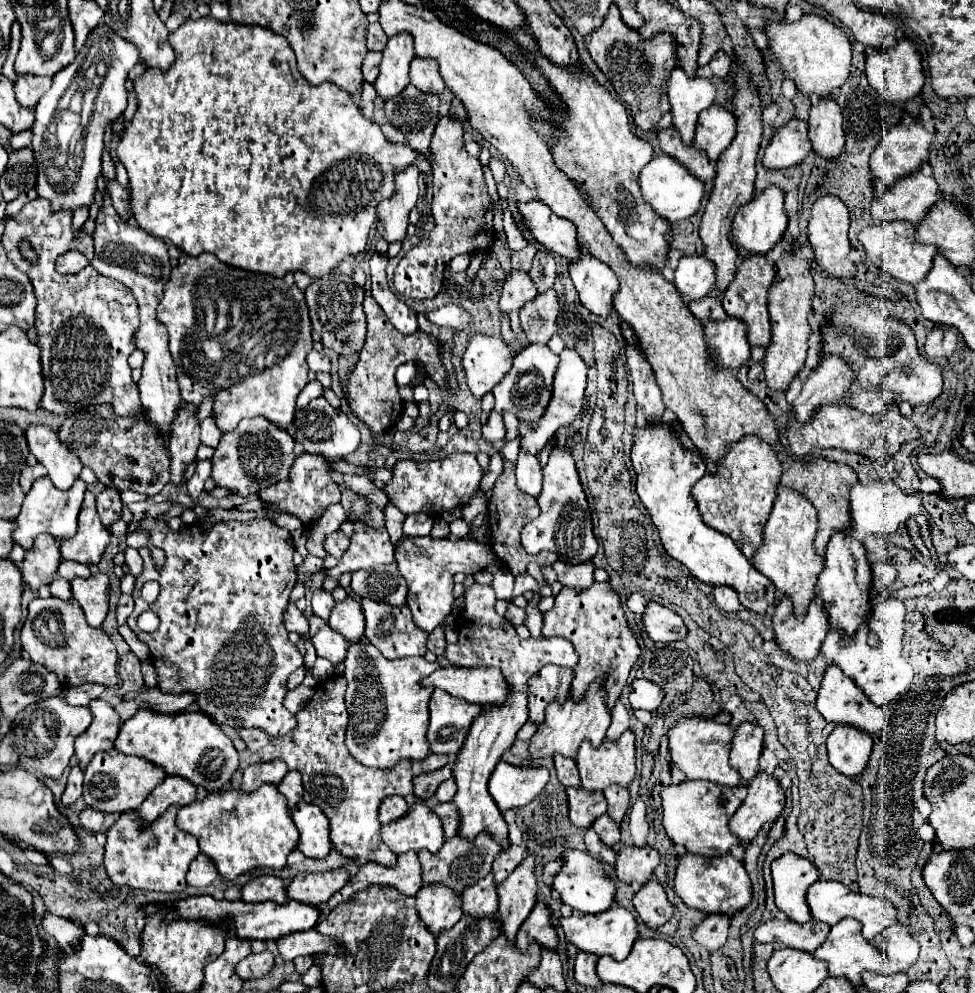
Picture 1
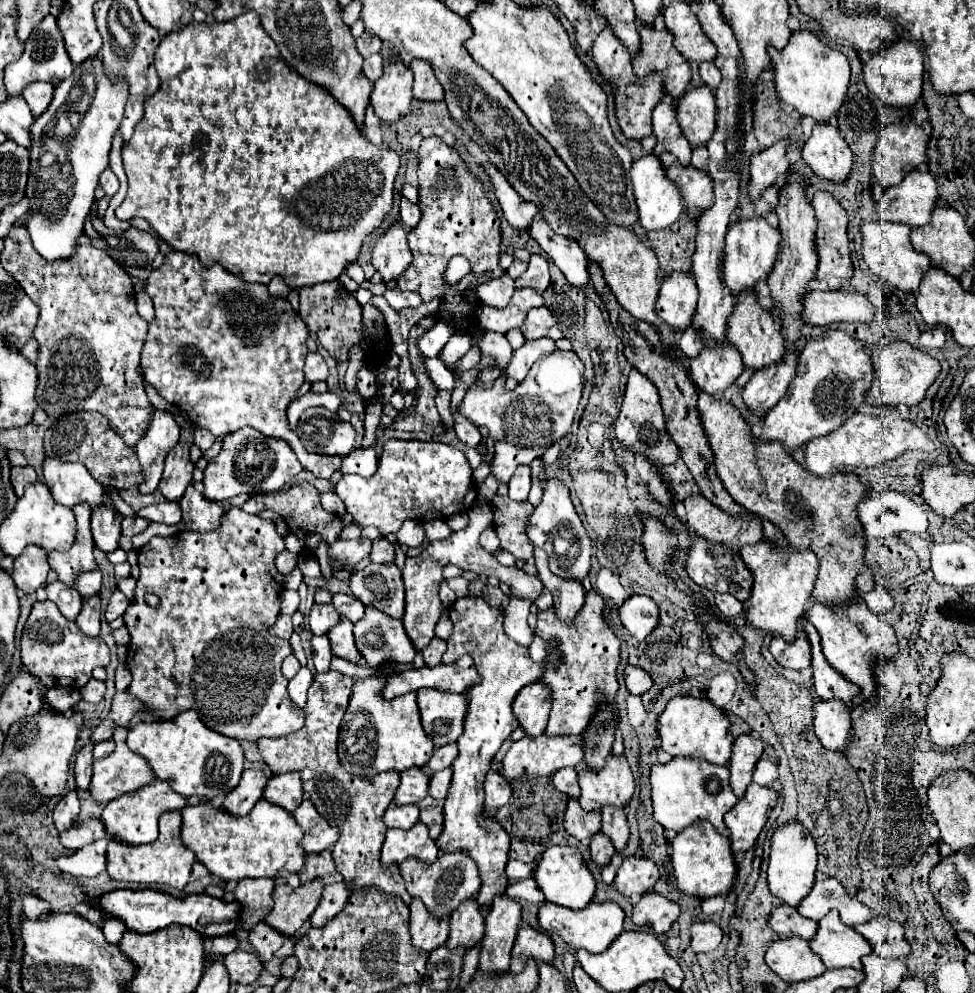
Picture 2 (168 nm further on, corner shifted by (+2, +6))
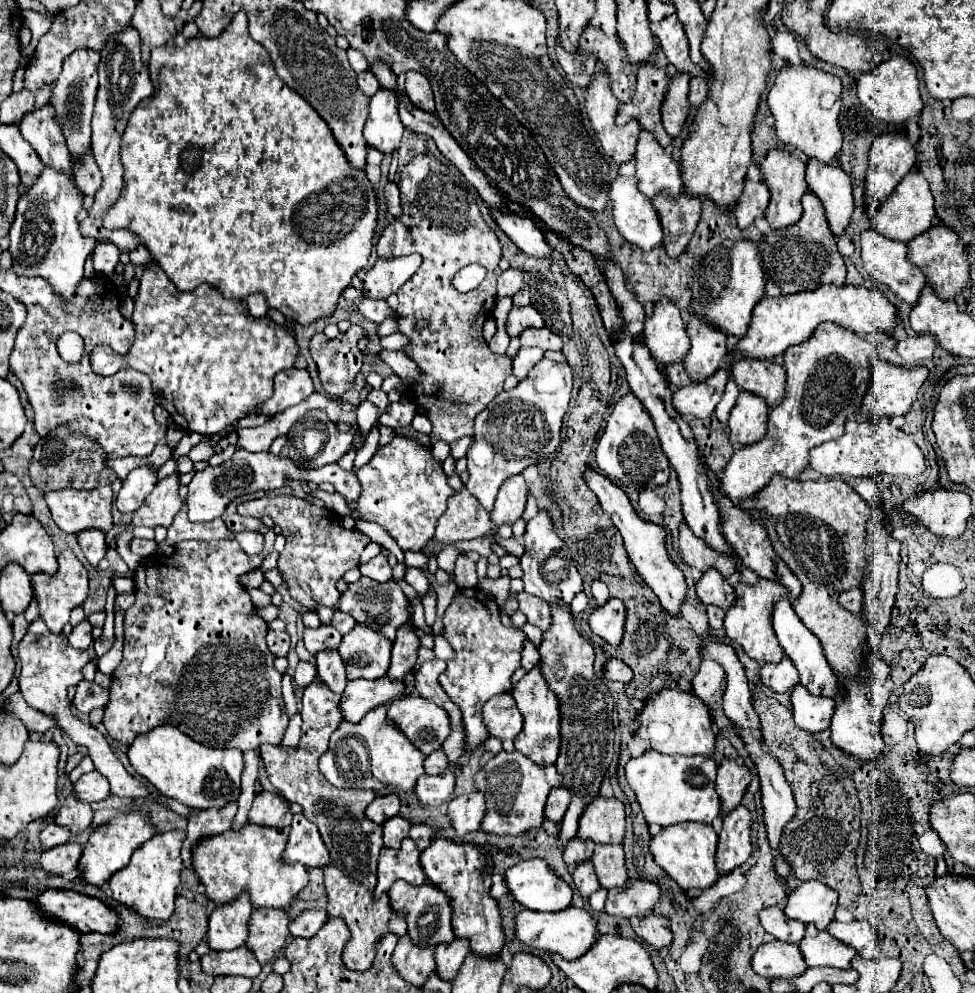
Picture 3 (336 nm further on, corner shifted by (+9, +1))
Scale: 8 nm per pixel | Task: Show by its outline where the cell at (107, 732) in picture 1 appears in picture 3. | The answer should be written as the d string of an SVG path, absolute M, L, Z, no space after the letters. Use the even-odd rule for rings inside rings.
M73 795L67 797L65 805L61 807L61 811L55 817L55 823L61 827L67 827L71 837L83 833L93 821L93 809L89 803L79 803Z

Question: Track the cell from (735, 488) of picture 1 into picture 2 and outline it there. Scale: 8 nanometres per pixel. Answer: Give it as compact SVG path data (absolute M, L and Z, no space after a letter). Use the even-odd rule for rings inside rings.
M702 494L688 496L682 504L686 508L686 522L690 530L708 538L710 542L726 544L740 552L746 544L754 544L764 538L762 520L752 514L744 518L732 518L716 504L708 502L708 498Z

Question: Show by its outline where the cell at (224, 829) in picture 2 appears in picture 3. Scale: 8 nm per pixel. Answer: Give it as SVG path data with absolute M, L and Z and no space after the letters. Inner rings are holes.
M245 825L241 831L225 831L209 839L201 839L193 851L193 867L201 883L207 887L205 895L215 905L227 905L241 893L249 893L253 907L287 909L291 901L307 887L307 869L293 869L281 857L287 837L271 827Z

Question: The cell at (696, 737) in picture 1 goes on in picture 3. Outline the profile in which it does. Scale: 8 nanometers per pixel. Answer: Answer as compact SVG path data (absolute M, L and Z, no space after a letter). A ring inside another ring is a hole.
M661 689L653 699L645 701L645 707L635 717L637 733L643 737L651 749L665 755L711 755L715 747L713 721L709 717L709 709L705 703L681 689Z

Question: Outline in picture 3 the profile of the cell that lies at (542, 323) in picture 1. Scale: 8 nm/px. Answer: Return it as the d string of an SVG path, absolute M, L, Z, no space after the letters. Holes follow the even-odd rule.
M525 329L521 333L521 347L541 347L543 351L561 351L561 339L551 329Z

